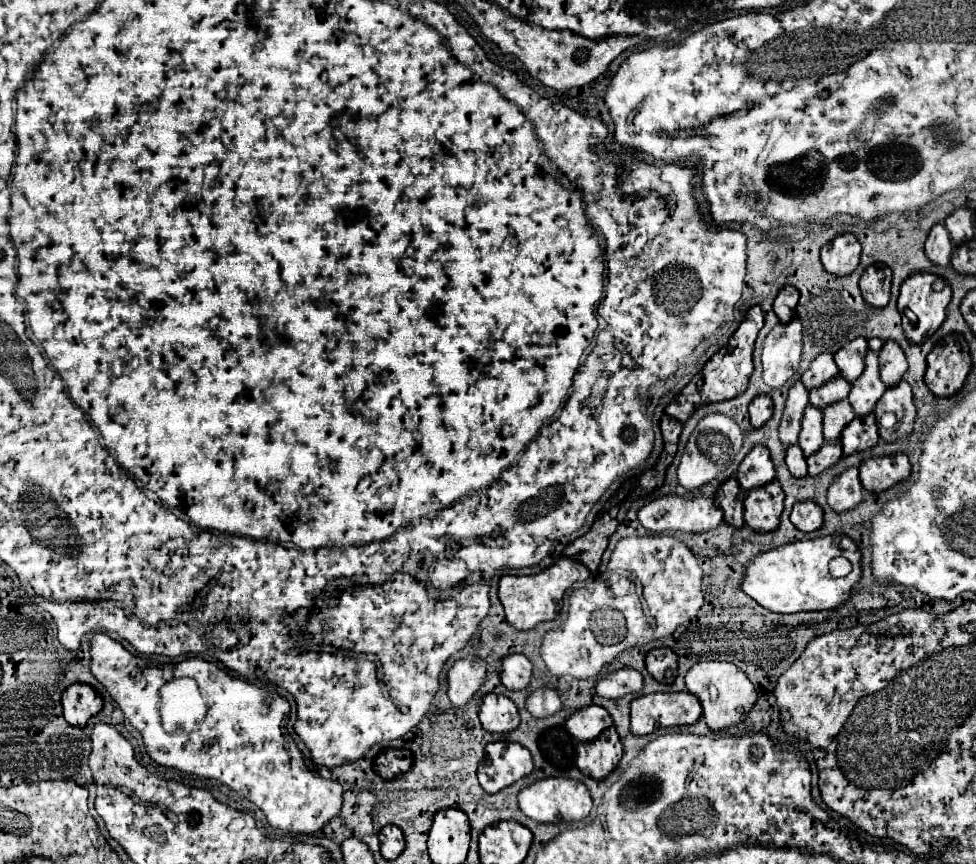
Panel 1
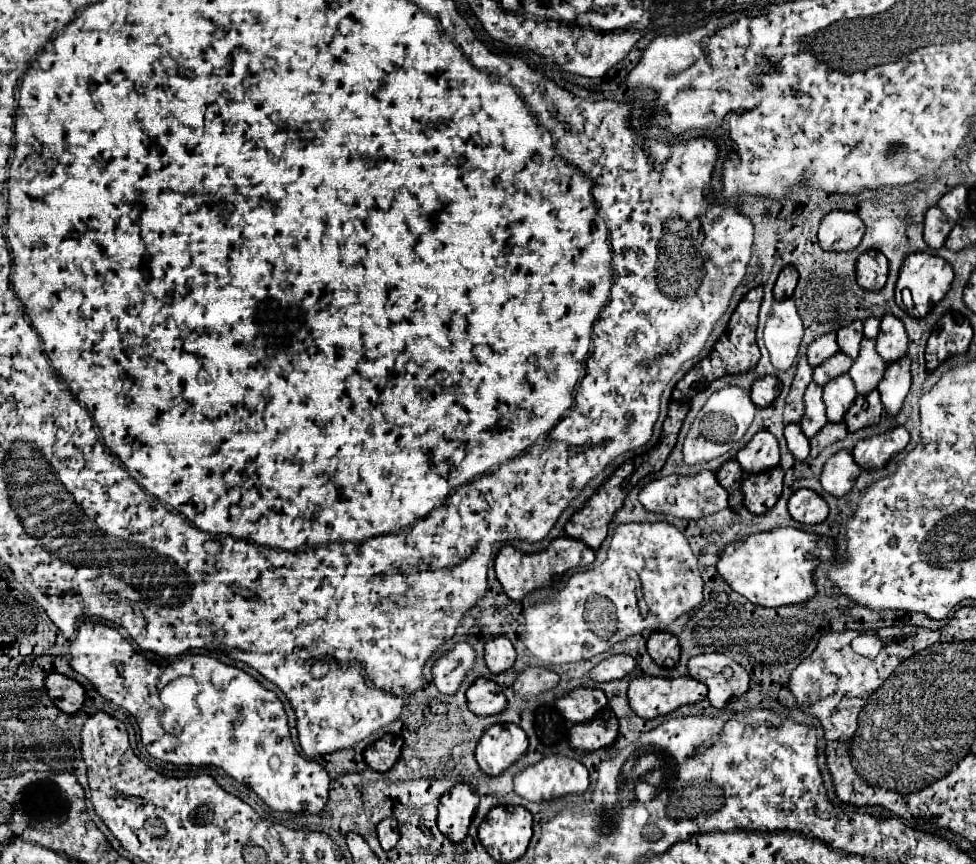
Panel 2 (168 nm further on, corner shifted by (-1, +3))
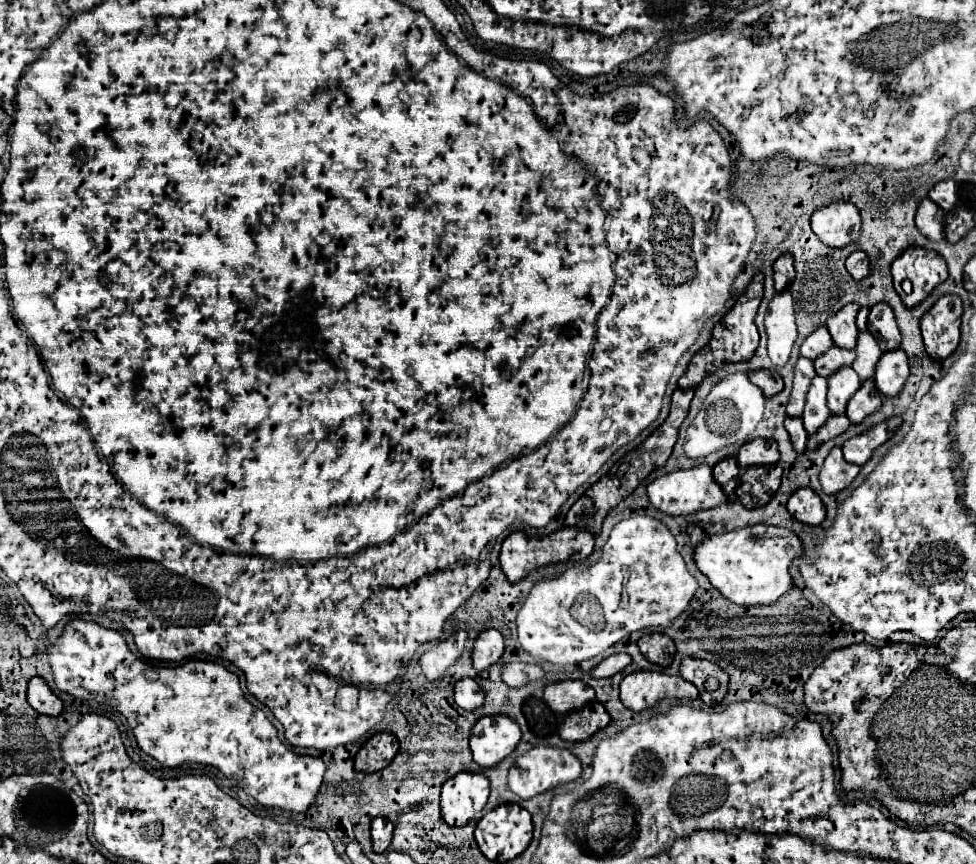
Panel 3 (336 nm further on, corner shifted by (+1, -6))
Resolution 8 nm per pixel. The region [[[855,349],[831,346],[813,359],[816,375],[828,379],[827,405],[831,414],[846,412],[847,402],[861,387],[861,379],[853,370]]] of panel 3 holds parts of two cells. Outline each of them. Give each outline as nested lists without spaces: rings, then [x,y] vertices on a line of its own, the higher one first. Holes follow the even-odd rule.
[[[834,345],[829,350],[823,351],[823,354],[820,354],[820,356],[816,356],[812,362],[816,375],[829,379],[829,376],[834,374],[840,366],[852,365],[855,358],[855,349],[849,350]]]
[[[852,365],[840,366],[828,379],[827,405],[831,414],[846,412],[847,402],[859,388],[861,379]]]

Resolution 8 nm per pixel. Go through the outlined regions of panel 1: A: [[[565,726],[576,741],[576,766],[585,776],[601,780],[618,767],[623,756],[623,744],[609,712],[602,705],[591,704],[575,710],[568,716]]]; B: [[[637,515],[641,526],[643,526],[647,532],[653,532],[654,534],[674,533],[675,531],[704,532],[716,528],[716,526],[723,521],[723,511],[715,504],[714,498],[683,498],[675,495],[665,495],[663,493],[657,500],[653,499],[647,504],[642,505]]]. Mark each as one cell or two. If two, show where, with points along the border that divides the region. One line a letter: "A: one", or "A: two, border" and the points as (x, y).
A: two, border (612, 725), (605, 727), (591, 740), (576, 742)
B: one

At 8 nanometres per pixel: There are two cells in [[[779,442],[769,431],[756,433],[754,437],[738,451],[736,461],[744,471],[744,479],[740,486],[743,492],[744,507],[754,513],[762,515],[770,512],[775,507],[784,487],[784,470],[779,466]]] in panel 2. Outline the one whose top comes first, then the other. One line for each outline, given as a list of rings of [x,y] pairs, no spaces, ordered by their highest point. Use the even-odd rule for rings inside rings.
[[[761,431],[738,451],[736,461],[745,475],[763,473],[779,466],[779,451],[777,438],[769,431]]]
[[[780,466],[763,473],[746,474],[740,486],[744,507],[758,516],[770,512],[781,498],[783,487],[784,470]]]

